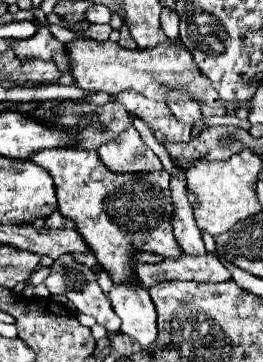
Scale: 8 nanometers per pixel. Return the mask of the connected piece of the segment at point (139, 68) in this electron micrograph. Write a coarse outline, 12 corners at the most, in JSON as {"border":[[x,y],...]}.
{"border":[[75,39],[67,55],[75,83],[109,95],[133,89],[165,101],[181,87],[223,105],[177,47],[123,49]]}

